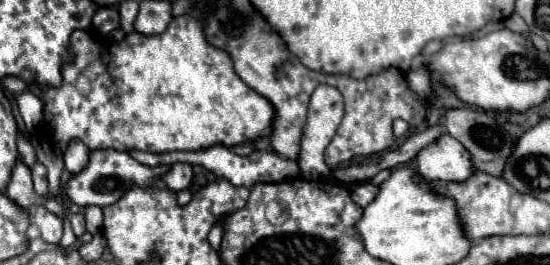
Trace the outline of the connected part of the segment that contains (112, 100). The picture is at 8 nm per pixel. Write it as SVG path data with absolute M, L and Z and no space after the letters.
M191 16L173 18L167 30L159 36L141 36L137 32L125 36L125 40L105 48L95 36L85 30L75 30L71 36L71 50L75 52L75 62L63 66L63 84L59 88L39 90L35 84L29 86L31 92L45 100L43 130L47 136L59 142L61 150L69 146L71 140L79 138L91 150L121 150L131 148L161 154L173 150L205 150L209 146L223 144L227 148L255 142L257 138L271 136L275 108L273 104L249 88L235 72L233 62L227 52L213 48Z

